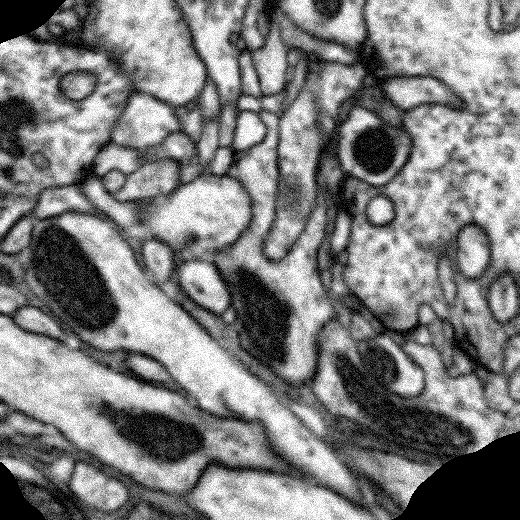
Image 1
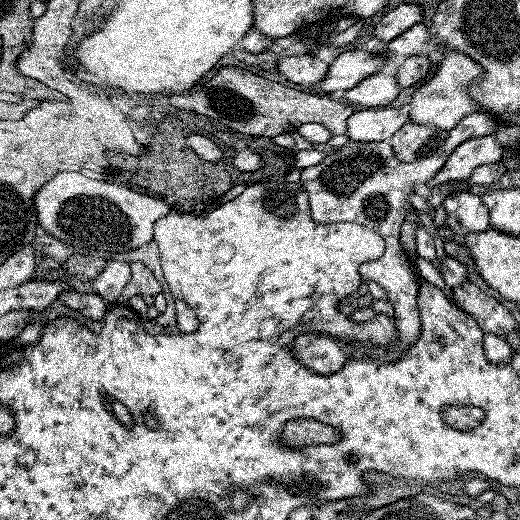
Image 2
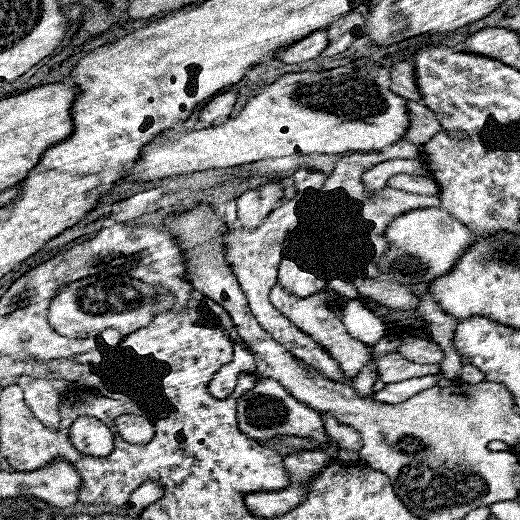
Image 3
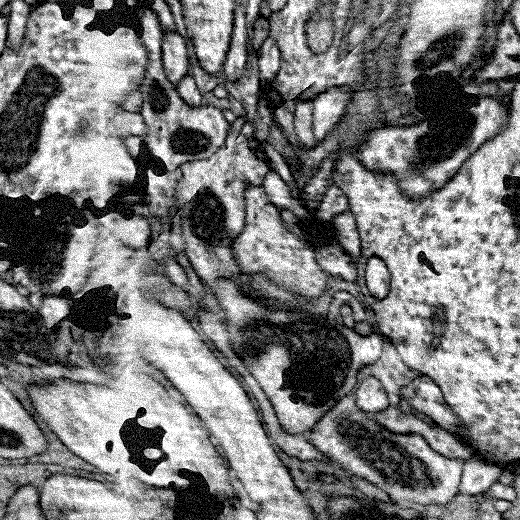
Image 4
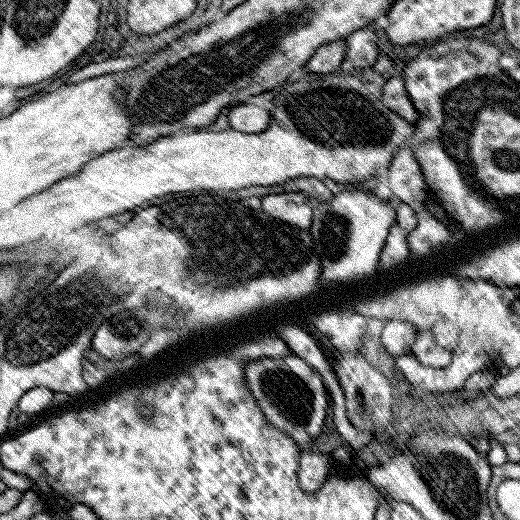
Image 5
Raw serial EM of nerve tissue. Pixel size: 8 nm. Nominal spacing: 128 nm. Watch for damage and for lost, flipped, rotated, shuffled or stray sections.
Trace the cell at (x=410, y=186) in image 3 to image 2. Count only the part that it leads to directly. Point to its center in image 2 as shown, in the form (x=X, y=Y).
(x=415, y=144)

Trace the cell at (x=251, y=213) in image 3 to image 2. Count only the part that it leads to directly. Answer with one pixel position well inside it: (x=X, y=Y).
(x=370, y=126)

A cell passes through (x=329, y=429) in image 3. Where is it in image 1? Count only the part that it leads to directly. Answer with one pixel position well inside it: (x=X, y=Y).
(x=307, y=124)

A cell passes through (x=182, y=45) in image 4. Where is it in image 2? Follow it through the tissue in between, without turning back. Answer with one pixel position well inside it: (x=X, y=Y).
(x=515, y=212)

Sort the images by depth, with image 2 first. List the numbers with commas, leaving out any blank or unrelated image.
2, 4, 5, 1, 3

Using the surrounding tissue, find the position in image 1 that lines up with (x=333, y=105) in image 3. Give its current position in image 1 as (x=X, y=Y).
(x=80, y=274)

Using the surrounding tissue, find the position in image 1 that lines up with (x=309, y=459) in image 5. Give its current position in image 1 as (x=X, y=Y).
(x=406, y=96)

